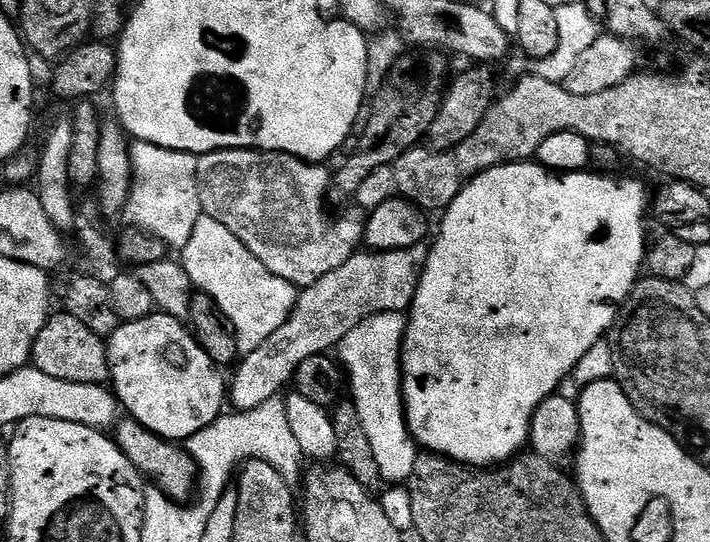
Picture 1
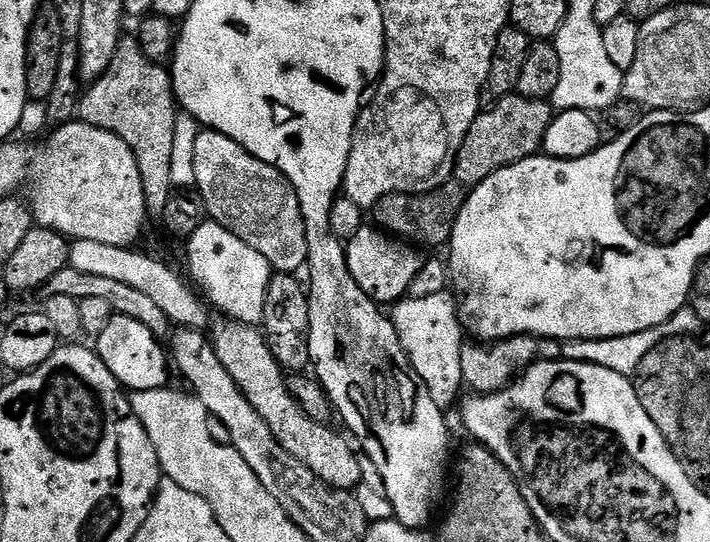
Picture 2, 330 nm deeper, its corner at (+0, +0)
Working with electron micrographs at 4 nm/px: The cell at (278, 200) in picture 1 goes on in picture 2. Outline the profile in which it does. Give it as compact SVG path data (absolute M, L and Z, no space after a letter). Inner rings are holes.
M201 130L194 142L194 178L205 213L242 238L246 246L254 246L272 269L296 274L307 265L302 206L294 186L278 169L254 158L226 134Z

